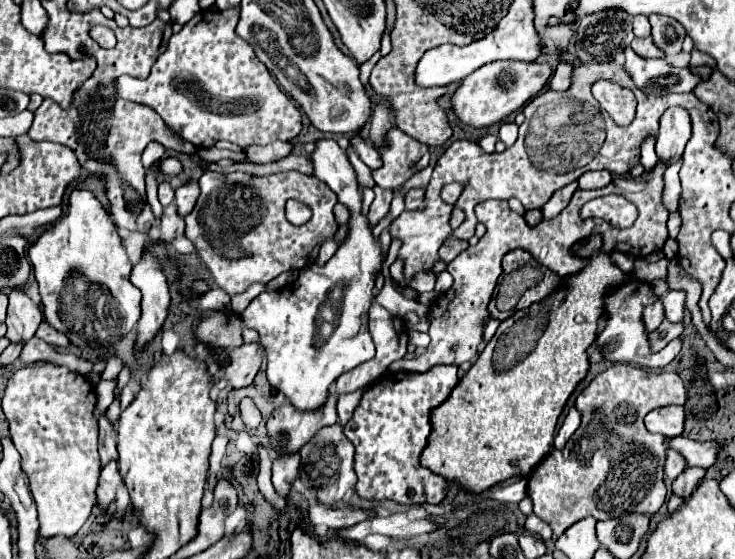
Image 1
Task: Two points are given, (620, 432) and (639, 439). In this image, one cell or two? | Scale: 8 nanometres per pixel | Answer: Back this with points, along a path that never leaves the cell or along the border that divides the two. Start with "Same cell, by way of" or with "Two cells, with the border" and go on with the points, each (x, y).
Same cell, by way of (630, 431)

